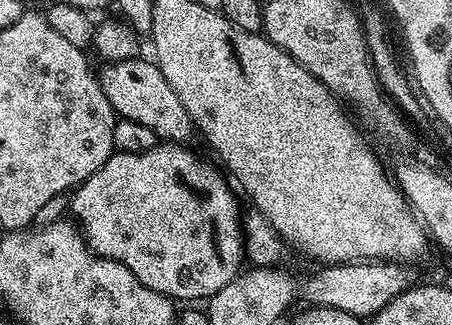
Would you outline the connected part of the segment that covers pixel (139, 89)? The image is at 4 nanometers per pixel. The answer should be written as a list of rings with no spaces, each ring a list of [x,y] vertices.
[[[137,56],[130,60],[107,63],[103,67],[105,70],[101,69],[98,74],[102,92],[106,92],[112,109],[123,121],[137,122],[150,128],[157,139],[171,140],[176,144],[187,143],[187,138],[194,134],[191,116],[186,108],[182,108],[182,100],[178,100],[174,88],[166,84],[166,76],[162,76],[155,61],[143,62],[142,59]]]

